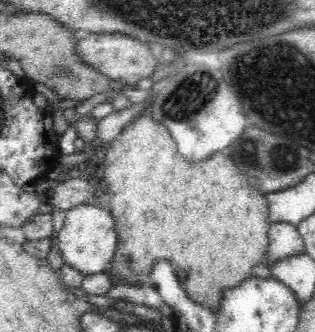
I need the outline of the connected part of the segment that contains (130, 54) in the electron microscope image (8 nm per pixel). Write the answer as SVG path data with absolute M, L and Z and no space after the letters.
M119 33L80 34L76 49L86 65L123 86L133 86L143 79L151 78L158 65L149 47Z

